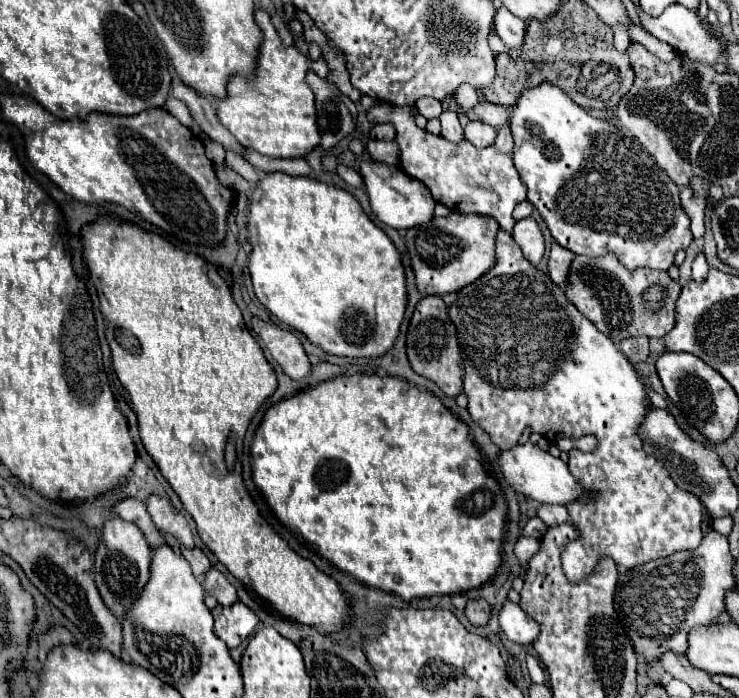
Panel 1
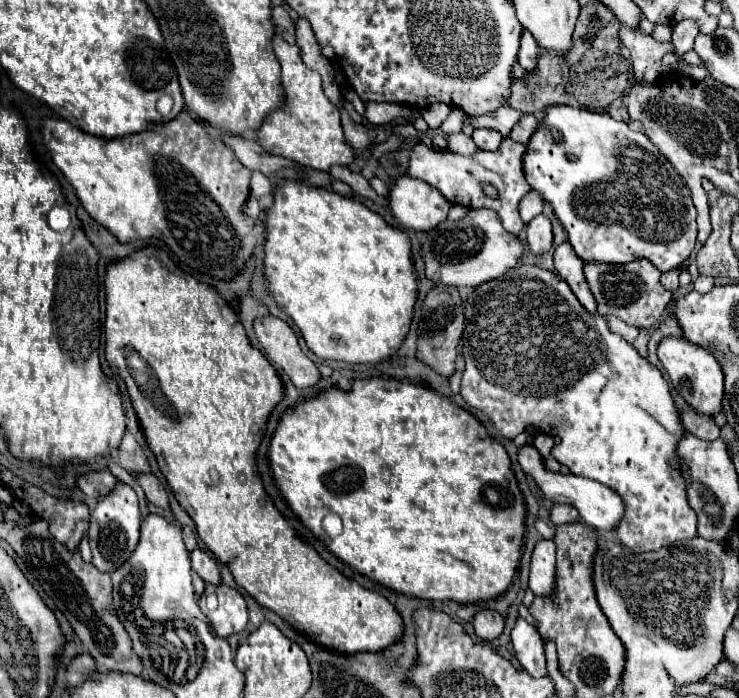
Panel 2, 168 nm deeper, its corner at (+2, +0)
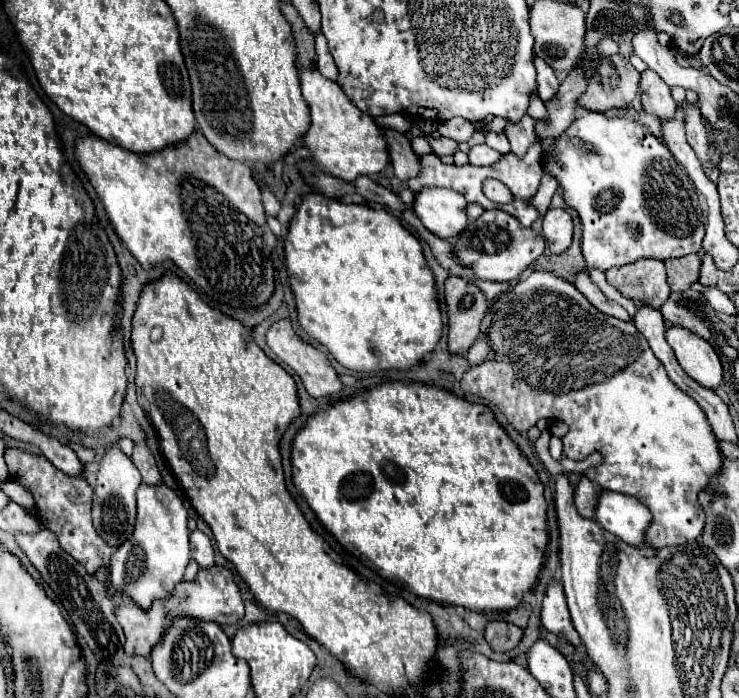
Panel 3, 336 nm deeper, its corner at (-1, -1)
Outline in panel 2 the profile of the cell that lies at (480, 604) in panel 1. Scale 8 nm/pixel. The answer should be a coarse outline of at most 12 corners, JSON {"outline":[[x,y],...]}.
{"outline":[[481,611],[473,625],[479,639],[493,641],[505,619],[497,611]]}

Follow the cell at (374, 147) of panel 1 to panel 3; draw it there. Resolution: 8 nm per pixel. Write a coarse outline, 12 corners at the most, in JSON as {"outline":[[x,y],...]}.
{"outline":[[321,31],[315,37],[318,71],[336,82],[338,69]]}

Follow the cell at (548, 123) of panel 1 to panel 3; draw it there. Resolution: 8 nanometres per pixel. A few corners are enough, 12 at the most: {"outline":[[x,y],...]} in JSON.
{"outline":[[598,112],[544,172],[588,268],[700,252],[704,214],[670,150]]}

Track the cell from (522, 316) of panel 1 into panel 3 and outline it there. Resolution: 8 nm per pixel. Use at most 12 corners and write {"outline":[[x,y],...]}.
{"outline":[[532,270],[462,390],[696,540],[720,468],[700,406],[632,322]]}

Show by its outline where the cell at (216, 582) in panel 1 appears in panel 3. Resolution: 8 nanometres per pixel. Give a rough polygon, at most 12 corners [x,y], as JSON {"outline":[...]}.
{"outline":[[200,530],[190,532],[190,552],[200,568],[214,566],[214,548]]}

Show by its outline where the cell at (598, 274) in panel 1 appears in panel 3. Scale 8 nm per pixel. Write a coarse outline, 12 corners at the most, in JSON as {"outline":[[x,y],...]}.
{"outline":[[664,262],[606,270],[622,296],[656,310],[670,296]]}

